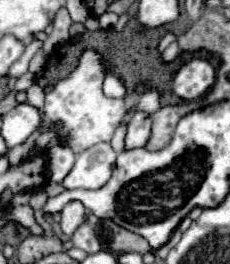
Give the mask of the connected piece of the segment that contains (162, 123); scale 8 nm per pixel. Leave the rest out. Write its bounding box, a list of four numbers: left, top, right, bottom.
[147,101,199,151]

